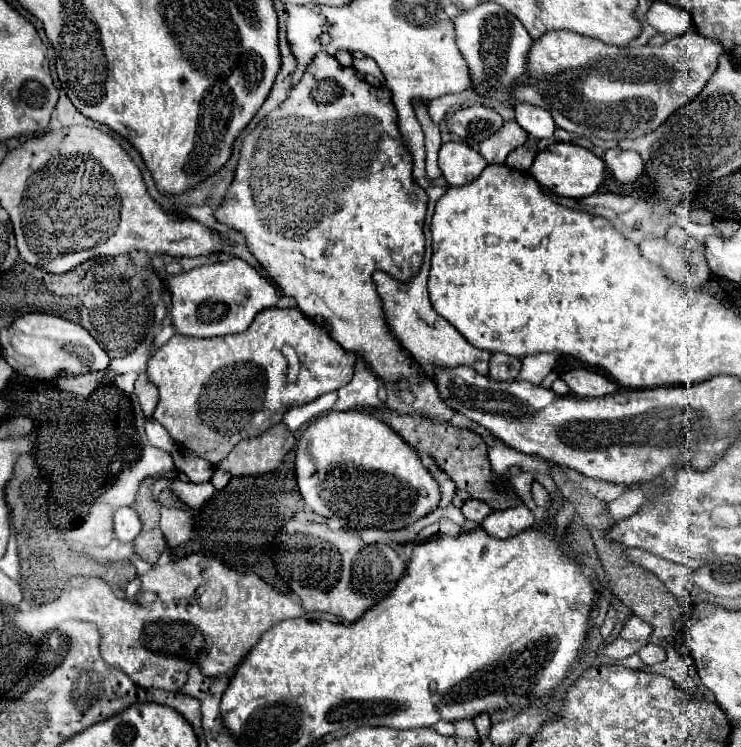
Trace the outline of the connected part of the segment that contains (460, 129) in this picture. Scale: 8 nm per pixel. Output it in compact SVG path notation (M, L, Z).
M470 106L462 108L446 120L446 126L452 134L460 136L470 146L478 146L482 140L490 138L502 128L502 118L488 106Z

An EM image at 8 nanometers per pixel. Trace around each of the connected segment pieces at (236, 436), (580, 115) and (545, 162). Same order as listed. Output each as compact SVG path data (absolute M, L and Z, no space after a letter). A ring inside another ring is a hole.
M300 308L262 310L254 318L252 326L240 334L218 338L190 338L176 334L164 346L154 350L152 358L148 360L146 374L160 390L160 400L152 418L166 428L172 440L218 466L218 462L238 442L254 438L278 424L288 408L308 404L326 392L346 386L352 380L356 358L358 356L354 352L346 352L326 328L304 316ZM284 346L292 346L296 350L298 368L290 368L290 362L282 354Z
M694 28L662 46L612 46L570 30L554 30L532 42L526 60L526 72L512 82L508 96L512 106L534 104L548 110L558 128L578 136L596 136L602 140L640 138L654 132L674 110L702 92L708 78L716 70L718 56L722 52L724 50L716 40L700 36Z
M564 142L550 144L546 150L538 152L534 164L530 166L530 174L538 180L538 184L542 184L544 188L550 188L558 196L576 198L576 200L586 198L598 190L598 186L604 180L604 170L606 170L606 164L602 158L598 158L596 154L592 154L582 146L564 144Z

